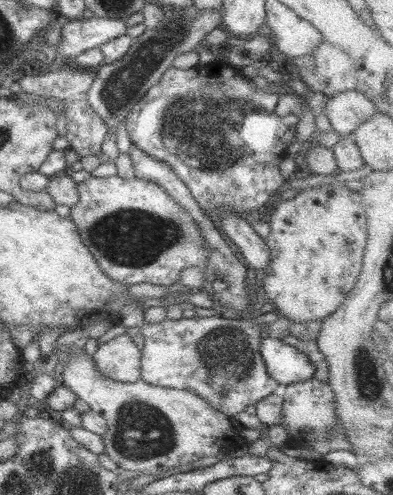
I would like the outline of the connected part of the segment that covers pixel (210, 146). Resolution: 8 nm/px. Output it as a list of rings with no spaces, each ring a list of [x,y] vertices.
[[[215,59],[204,66],[198,65],[188,69],[170,66],[128,110],[123,123],[133,145],[146,155],[168,165],[188,188],[190,195],[206,216],[214,218],[216,213],[222,213],[224,209],[248,216],[256,209],[267,208],[277,194],[275,190],[284,180],[278,172],[279,158],[285,154],[285,148],[296,141],[294,126],[298,119],[295,115],[278,117],[280,121],[284,121],[286,133],[280,135],[280,139],[276,139],[276,131],[274,131],[274,145],[276,145],[274,159],[270,159],[268,163],[258,163],[258,159],[252,155],[240,157],[244,151],[236,144],[234,133],[238,131],[240,119],[250,111],[266,115],[266,127],[268,127],[268,121],[274,121],[274,129],[276,129],[277,115],[272,110],[278,98],[279,95],[258,89],[242,75],[242,71],[234,69],[228,63],[222,63],[220,59]]]

